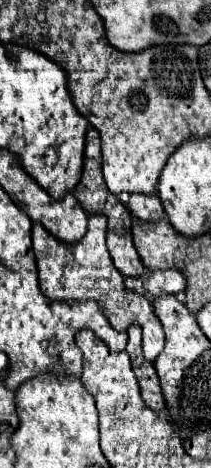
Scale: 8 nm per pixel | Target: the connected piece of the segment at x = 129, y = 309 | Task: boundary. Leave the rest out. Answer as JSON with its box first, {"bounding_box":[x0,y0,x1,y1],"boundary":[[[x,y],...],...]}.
{"bounding_box":[32,215,164,361],"boundary":[[[90,215],[88,231],[80,243],[68,245],[54,239],[40,223],[32,225],[32,249],[38,265],[40,291],[48,299],[56,301],[98,301],[100,311],[108,317],[110,325],[116,331],[126,331],[130,325],[140,325],[144,333],[144,357],[154,361],[164,349],[164,331],[158,317],[152,311],[152,305],[146,297],[130,293],[124,287],[124,275],[116,271],[110,253],[106,249],[106,217]]]}

